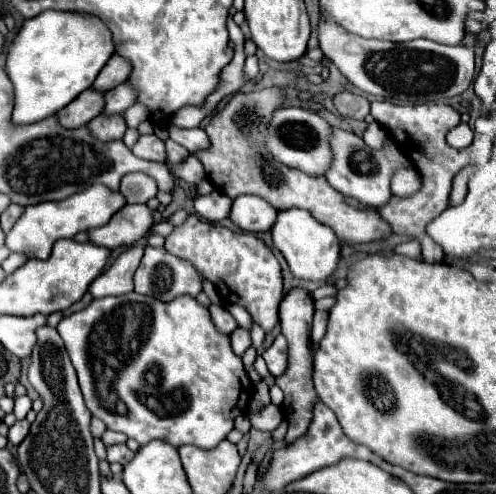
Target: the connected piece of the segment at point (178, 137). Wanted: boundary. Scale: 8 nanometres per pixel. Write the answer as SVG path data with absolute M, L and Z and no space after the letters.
M175 125L169 127L169 137L183 145L187 151L191 153L197 153L199 149L209 149L209 137L203 129L177 129Z

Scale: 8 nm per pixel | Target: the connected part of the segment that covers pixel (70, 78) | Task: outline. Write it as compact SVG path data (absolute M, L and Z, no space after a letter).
M43 11L41 15L27 19L7 45L5 71L15 91L13 125L37 123L55 115L81 91L91 87L111 55L111 33L95 17L85 13Z

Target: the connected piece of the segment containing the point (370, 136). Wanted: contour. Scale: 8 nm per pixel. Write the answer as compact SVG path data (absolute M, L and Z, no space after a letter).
M369 123L367 129L365 129L365 133L363 133L363 141L371 149L379 151L379 149L383 149L387 145L387 133L385 133L385 129L379 123Z

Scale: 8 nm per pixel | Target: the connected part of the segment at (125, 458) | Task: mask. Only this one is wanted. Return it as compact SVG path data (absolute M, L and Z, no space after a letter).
M125 443L109 445L109 447L107 447L107 461L109 461L109 463L117 461L117 463L125 465L125 463L129 463L129 461L133 459L133 455L135 455L135 453L133 453Z

